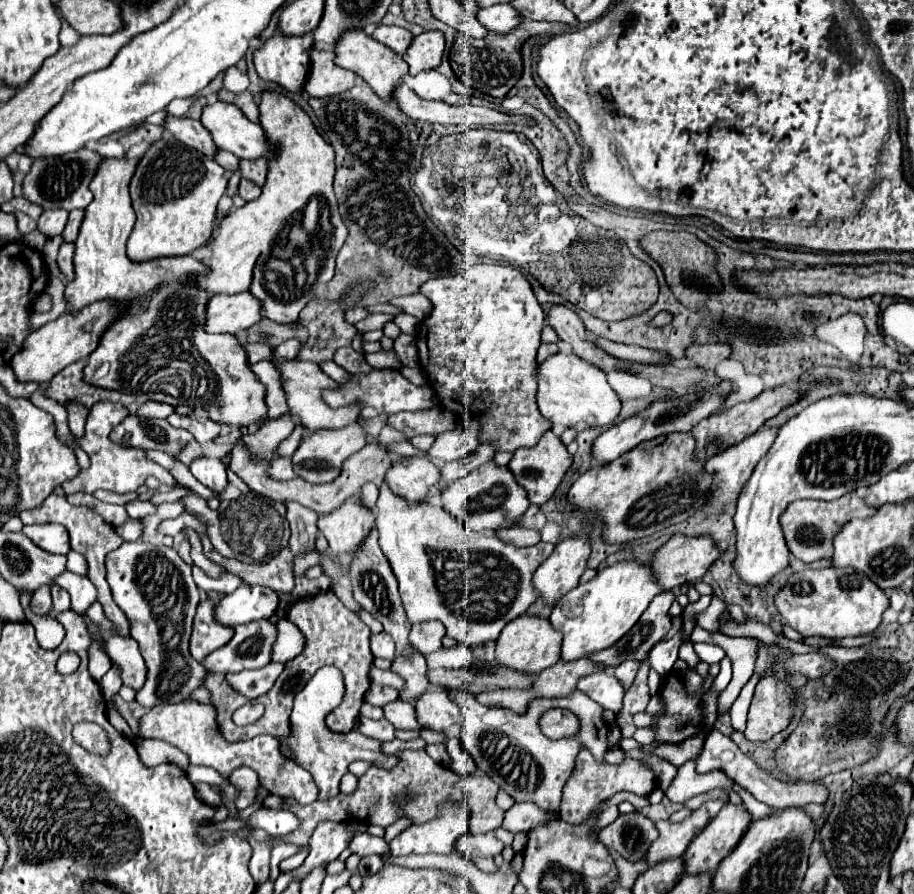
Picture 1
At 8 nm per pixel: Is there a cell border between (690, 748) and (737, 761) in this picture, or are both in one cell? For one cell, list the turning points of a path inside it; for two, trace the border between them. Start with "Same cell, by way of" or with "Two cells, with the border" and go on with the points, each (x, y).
Two cells, with the border (695, 760), (695, 758), (697, 758), (699, 754), (702, 754), (703, 746), (705, 743), (705, 736)

